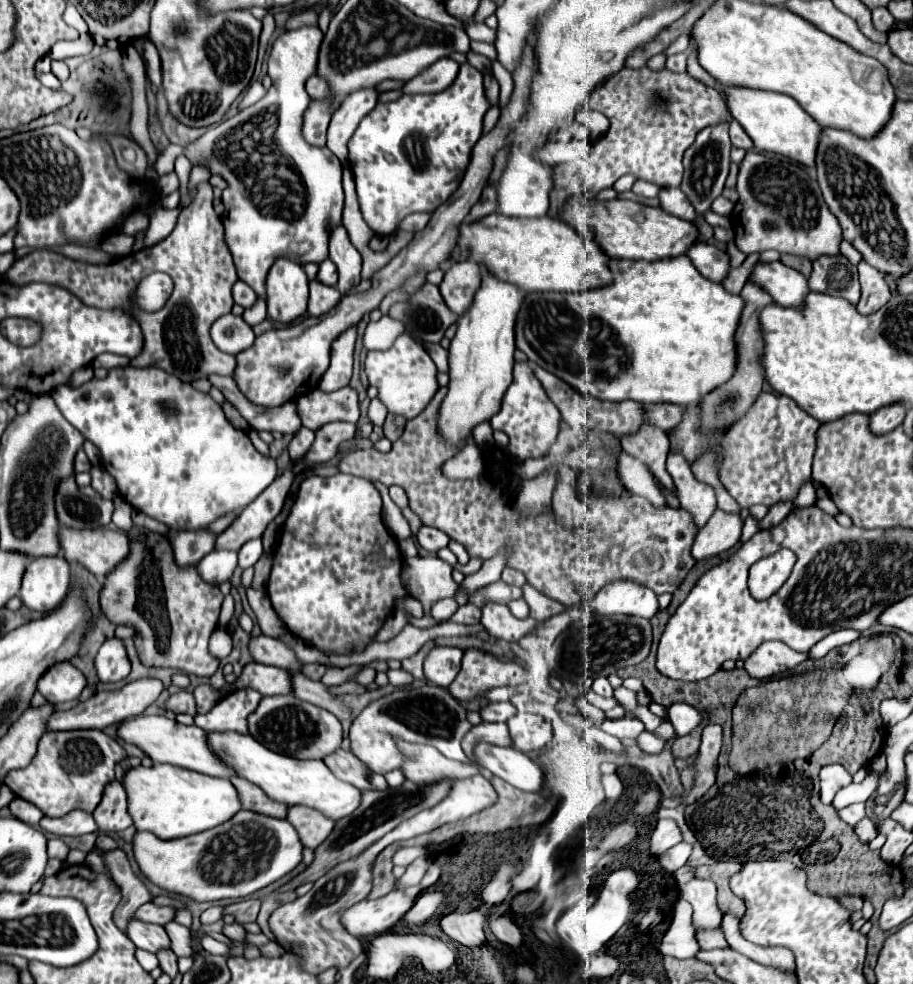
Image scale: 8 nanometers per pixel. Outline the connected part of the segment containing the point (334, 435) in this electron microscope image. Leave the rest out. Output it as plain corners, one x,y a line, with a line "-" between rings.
344,420
334,422
334,424
324,424
322,428
318,428
310,450
300,460
296,460
292,466
300,464
300,462
324,464
324,462
334,460
334,456
338,454
338,444
344,440
350,440
354,436
354,432
356,432
356,424
350,424

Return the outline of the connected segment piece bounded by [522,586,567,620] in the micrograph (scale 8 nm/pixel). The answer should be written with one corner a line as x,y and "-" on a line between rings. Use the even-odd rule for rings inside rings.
524,586
522,590
524,590
524,600
526,600
528,606
530,606
530,616
536,618
536,620
546,620
546,618
550,618
550,616
559,614
567,609
567,607
561,603
546,598
546,596
542,596
542,594
538,594
532,586

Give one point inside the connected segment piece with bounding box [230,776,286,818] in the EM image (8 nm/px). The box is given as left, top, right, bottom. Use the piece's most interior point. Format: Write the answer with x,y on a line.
253,798

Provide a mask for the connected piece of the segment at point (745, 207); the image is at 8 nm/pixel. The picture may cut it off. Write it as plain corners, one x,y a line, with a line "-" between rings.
746,152
738,172
738,202
730,216
730,224
736,232
734,244
744,254
778,250
782,254
804,256
818,260
818,256
838,256
842,230
836,216
826,208
818,182
794,160
786,156
762,156
766,152

